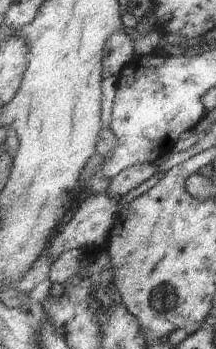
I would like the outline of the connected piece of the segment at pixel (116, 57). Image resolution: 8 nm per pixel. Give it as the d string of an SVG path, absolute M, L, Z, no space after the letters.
M118 30L108 38L103 67L118 77L134 57L134 41L129 31Z

